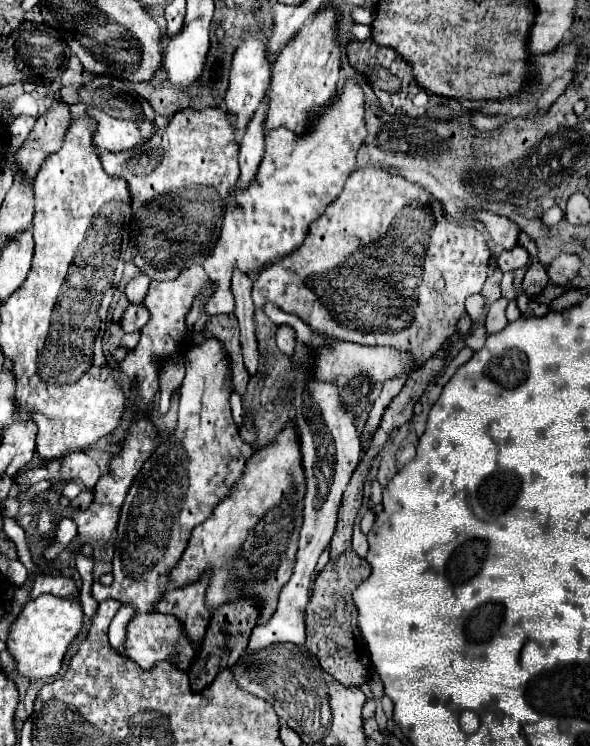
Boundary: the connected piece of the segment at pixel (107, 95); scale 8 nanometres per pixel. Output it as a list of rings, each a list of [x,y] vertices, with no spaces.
[[[99,76],[83,88],[79,100],[85,104],[87,114],[99,122],[99,128],[97,128],[93,140],[95,140],[95,146],[99,146],[103,150],[109,150],[109,152],[133,150],[133,148],[149,142],[151,136],[157,132],[157,124],[155,124],[157,114],[155,114],[153,106],[145,98],[141,98],[123,80]]]

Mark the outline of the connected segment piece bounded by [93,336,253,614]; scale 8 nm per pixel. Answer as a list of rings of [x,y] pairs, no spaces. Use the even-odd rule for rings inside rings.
[[[205,338],[205,344],[199,344],[197,350],[189,350],[185,356],[187,374],[179,388],[181,404],[179,404],[179,422],[173,436],[157,446],[151,458],[143,464],[141,472],[135,476],[127,498],[121,506],[121,516],[117,524],[117,540],[115,540],[115,556],[113,556],[113,584],[103,586],[101,582],[93,584],[93,598],[97,602],[113,598],[121,604],[133,606],[135,614],[153,614],[155,604],[163,600],[163,590],[169,584],[169,572],[181,560],[181,554],[187,548],[191,538],[191,530],[205,522],[215,506],[227,496],[231,486],[241,478],[245,462],[253,454],[251,444],[241,440],[239,426],[233,422],[229,396],[233,390],[231,382],[231,362],[229,354],[217,338]]]

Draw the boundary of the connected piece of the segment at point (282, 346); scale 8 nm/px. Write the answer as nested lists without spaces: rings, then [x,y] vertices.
[[[279,326],[279,330],[277,330],[277,344],[279,344],[279,350],[283,350],[285,354],[293,354],[293,350],[295,350],[295,340],[297,336],[295,336],[295,330],[293,328],[289,328],[289,326]]]

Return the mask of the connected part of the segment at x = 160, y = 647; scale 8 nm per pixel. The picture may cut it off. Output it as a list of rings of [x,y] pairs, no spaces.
[[[159,612],[155,616],[133,616],[133,620],[127,626],[125,650],[129,658],[135,660],[143,670],[153,668],[161,660],[167,660],[175,664],[179,670],[189,672],[189,666],[197,654],[197,646],[187,638],[181,622],[171,614],[159,614]]]

